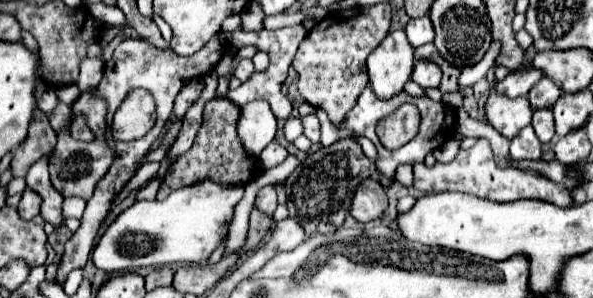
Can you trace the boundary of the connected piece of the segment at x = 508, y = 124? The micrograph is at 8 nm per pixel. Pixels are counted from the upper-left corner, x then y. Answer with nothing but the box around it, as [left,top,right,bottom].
[485,89,531,139]

